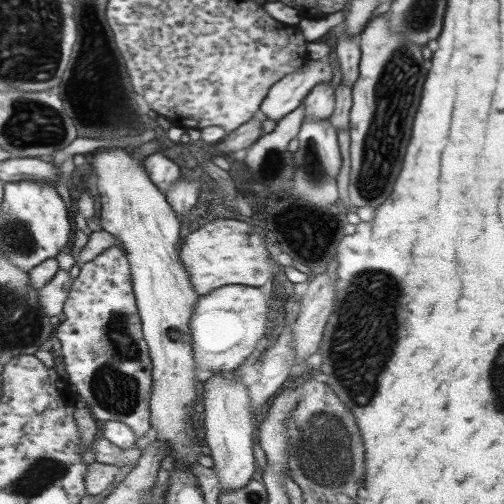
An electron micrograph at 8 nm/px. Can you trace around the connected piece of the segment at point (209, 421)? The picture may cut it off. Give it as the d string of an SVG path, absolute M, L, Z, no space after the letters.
M232 371L217 373L207 377L202 402L204 404L204 438L205 446L210 448L210 458L214 461L211 467L220 480L220 488L224 490L243 489L252 481L256 472L256 462L252 454L252 398L250 388L246 388L240 380L236 380Z

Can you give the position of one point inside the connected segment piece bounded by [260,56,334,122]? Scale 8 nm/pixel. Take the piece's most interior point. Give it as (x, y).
(285, 96)

